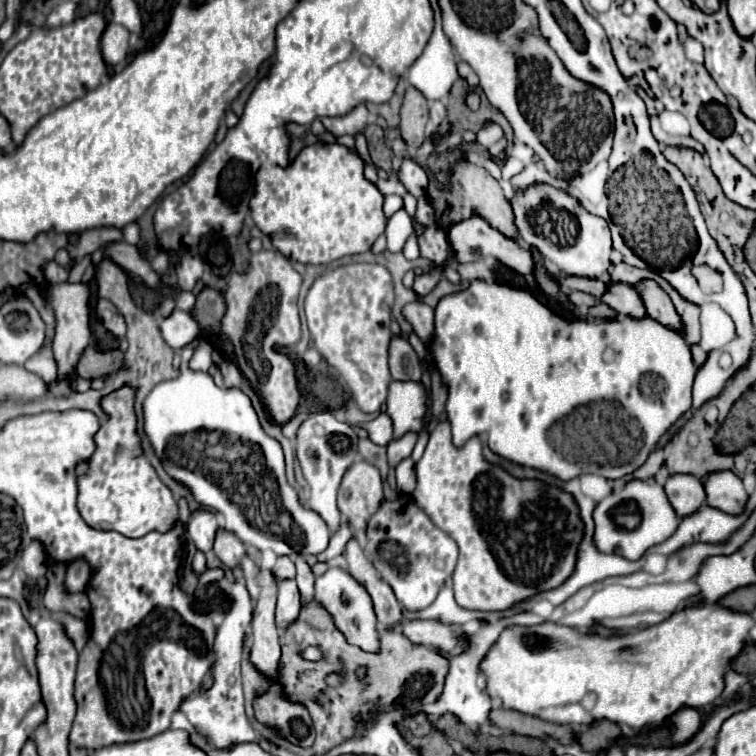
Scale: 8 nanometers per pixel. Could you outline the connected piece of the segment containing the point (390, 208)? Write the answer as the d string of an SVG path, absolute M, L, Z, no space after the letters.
M387 195L385 197L385 207L383 207L383 211L385 211L385 215L387 217L391 217L397 209L401 209L403 207L403 199L399 197L399 195Z

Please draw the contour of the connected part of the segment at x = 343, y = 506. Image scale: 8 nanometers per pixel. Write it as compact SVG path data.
M367 461L353 463L339 487L339 511L347 517L351 527L365 529L369 517L379 509L381 501L383 481L379 469Z

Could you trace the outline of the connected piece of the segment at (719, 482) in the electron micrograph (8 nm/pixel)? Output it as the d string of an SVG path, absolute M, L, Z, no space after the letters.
M713 471L703 479L707 505L725 513L741 513L747 501L741 479L733 471Z

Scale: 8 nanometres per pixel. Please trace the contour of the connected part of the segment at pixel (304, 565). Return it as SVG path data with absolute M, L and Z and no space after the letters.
M299 553L295 557L295 565L297 565L297 585L299 585L299 591L301 591L301 603L309 603L313 599L313 581L315 581L315 575L309 567L309 563L305 561L305 557Z

